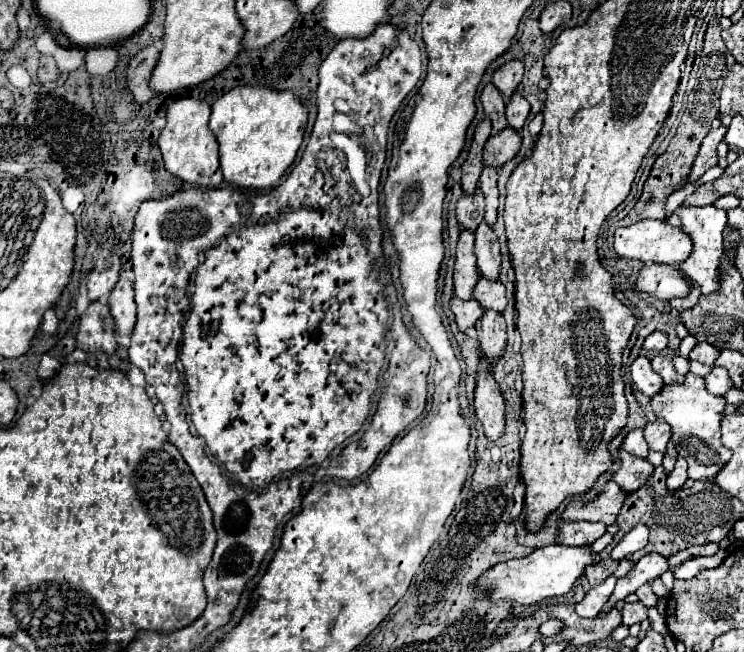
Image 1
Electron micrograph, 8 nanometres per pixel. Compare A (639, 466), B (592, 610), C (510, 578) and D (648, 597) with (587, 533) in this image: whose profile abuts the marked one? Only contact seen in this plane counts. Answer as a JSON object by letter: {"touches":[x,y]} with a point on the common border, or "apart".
{"A":"apart","B":"apart","C":{"touches":[572,545]},"D":"apart"}

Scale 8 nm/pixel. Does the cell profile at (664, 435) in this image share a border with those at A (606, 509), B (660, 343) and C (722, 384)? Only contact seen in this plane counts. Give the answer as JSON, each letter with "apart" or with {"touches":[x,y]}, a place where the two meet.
{"A":"apart","B":"apart","C":"apart"}

